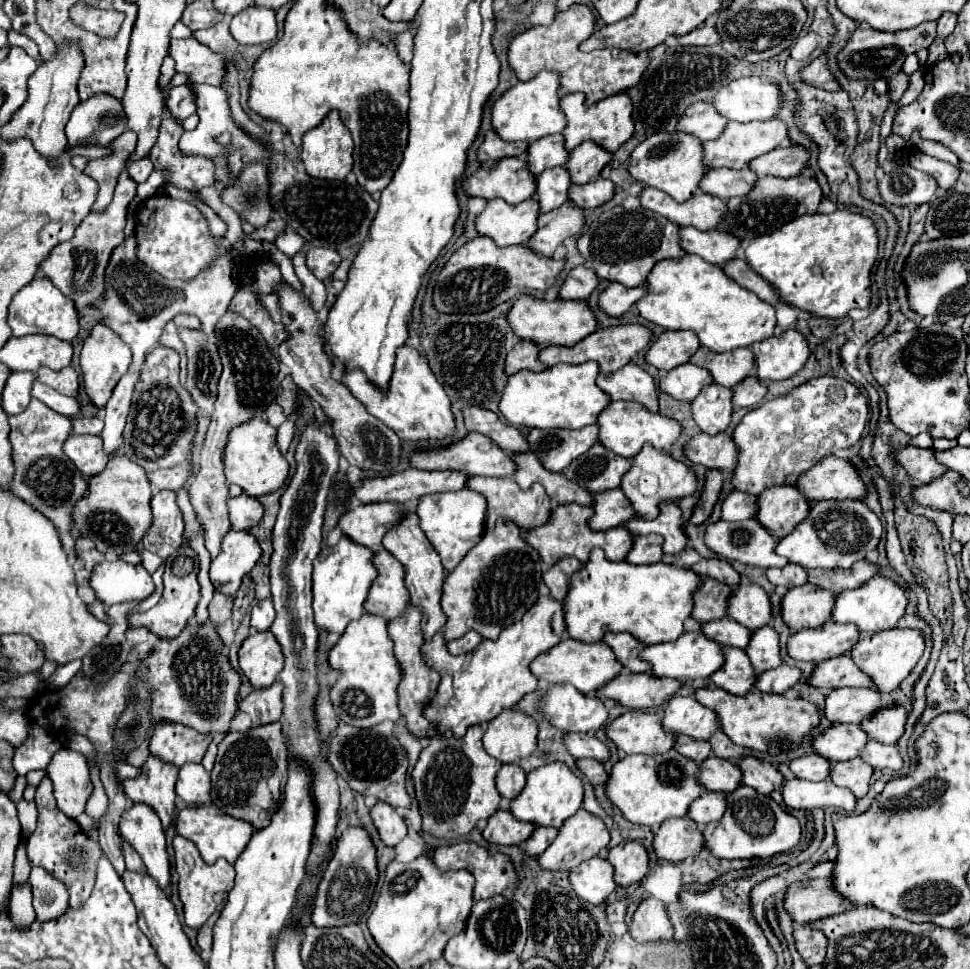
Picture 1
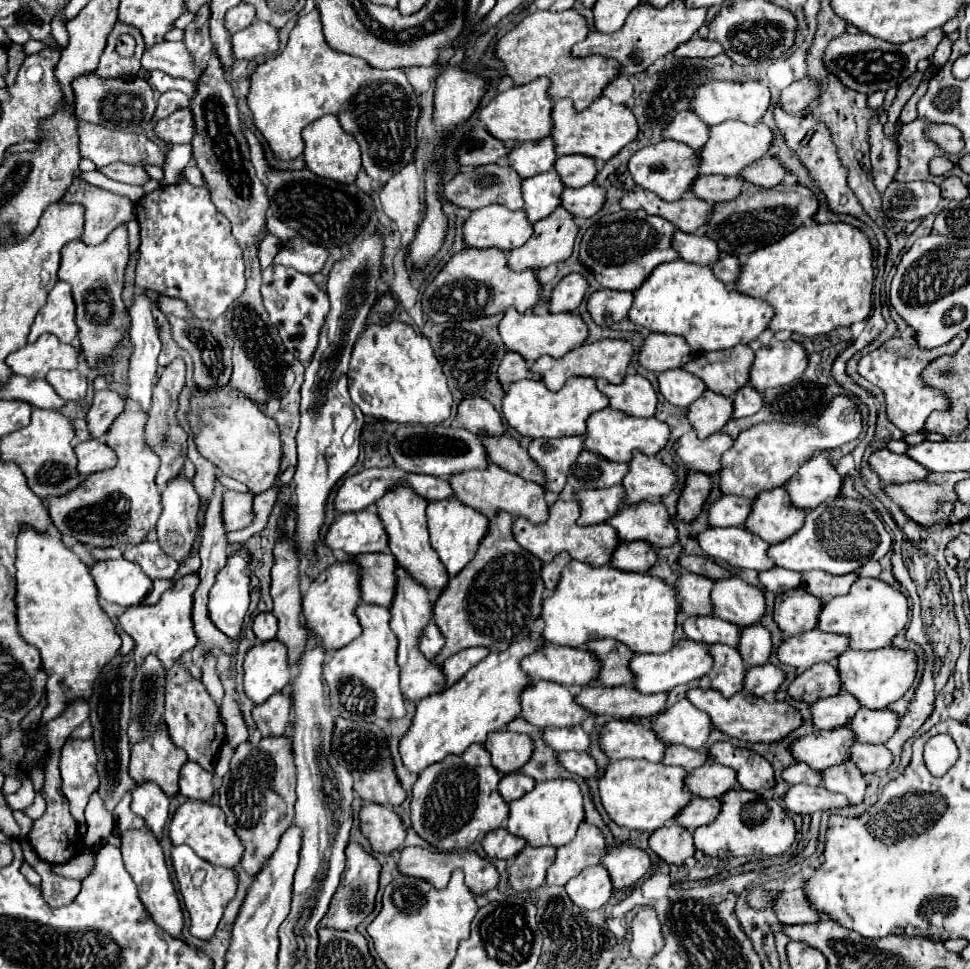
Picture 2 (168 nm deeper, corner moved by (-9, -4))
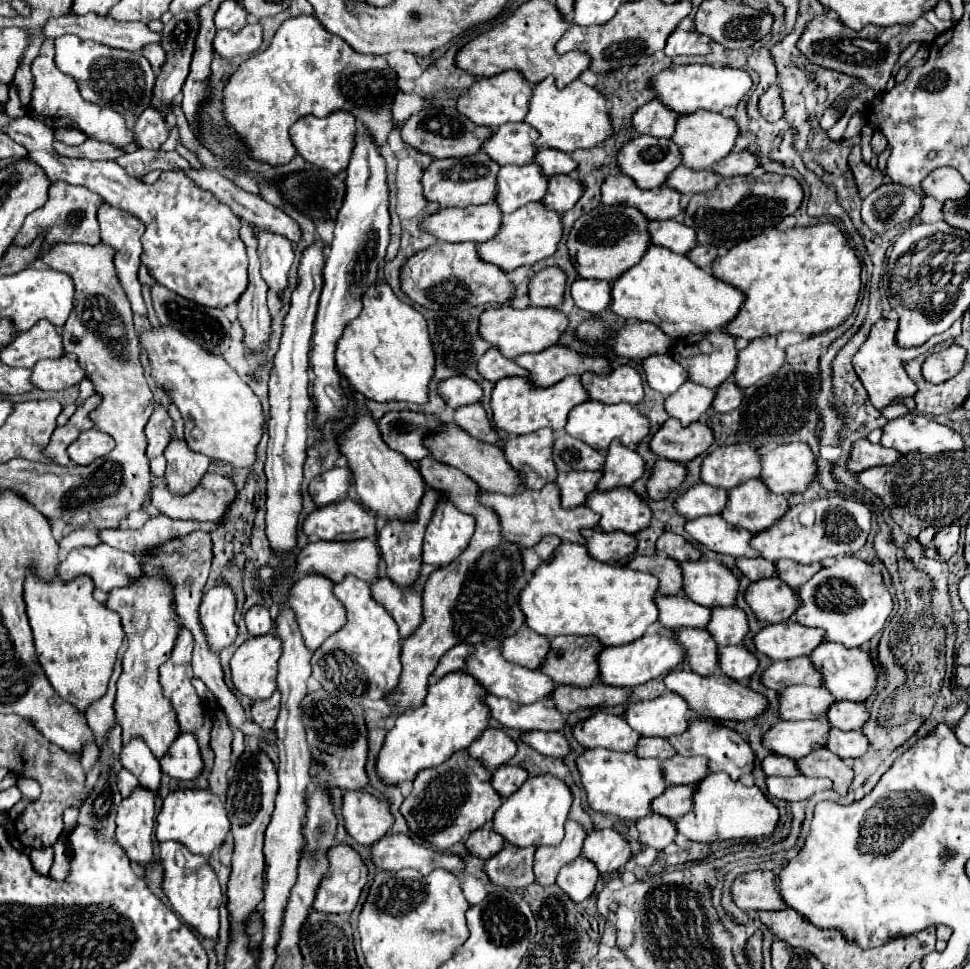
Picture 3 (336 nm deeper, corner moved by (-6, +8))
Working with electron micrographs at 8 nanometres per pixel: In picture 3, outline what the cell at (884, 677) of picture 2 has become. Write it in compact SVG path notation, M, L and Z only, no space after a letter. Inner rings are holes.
M822 642L810 654L810 662L822 674L826 690L834 696L834 700L850 700L850 702L864 702L872 688L876 686L876 664L868 656L866 646L860 648L846 648L842 644Z

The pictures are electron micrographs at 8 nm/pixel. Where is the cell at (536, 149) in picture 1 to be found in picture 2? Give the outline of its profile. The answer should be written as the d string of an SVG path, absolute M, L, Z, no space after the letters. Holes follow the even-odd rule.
M551 138L523 142L509 154L509 166L517 170L521 178L533 178L535 174L551 170L555 166L555 160L555 142Z

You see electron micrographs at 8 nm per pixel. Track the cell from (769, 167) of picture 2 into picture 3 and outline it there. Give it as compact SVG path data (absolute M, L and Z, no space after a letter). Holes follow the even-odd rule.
M730 152L730 156L724 156L718 164L712 166L712 172L718 176L740 176L740 174L750 174L758 166L758 158L748 152Z

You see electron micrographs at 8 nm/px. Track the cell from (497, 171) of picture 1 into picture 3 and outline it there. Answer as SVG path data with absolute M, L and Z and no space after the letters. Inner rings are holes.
M476 152L472 156L464 158L444 158L444 160L432 160L432 164L424 170L422 174L422 188L424 188L424 198L428 202L440 204L440 208L456 206L456 208L466 208L472 204L486 204L494 200L494 188L496 188L496 174L498 174L498 164L486 156L486 152Z

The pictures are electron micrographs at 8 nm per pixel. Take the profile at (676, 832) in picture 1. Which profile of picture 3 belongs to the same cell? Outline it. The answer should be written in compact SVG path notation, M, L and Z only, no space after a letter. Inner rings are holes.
M650 814L644 816L642 820L636 820L636 830L638 830L638 842L644 846L652 846L656 850L666 848L676 838L674 822L660 814Z

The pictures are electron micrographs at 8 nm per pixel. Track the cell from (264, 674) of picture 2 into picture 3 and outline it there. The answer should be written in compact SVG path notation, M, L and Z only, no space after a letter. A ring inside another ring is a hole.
M250 636L230 660L234 688L250 700L270 698L278 688L276 674L280 654L282 644L278 636Z

